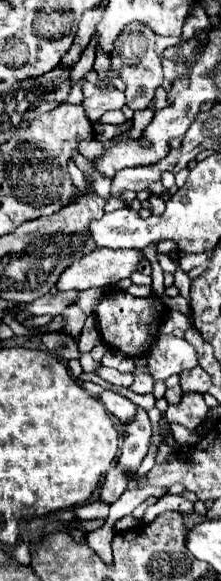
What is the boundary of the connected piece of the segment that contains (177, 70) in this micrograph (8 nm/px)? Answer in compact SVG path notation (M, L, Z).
M163 59L163 73L164 78L169 80L169 82L173 82L173 80L177 80L177 78L181 78L181 76L187 76L189 72L187 72L187 68L185 66L172 66L173 63L168 59Z

